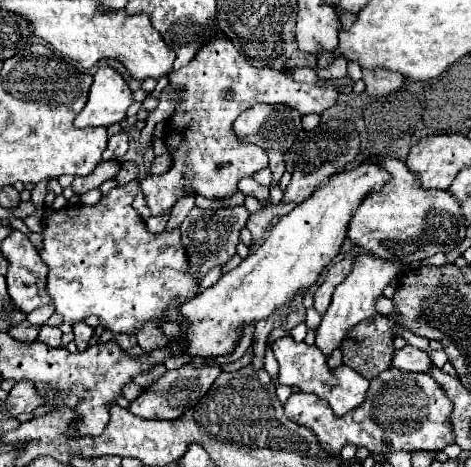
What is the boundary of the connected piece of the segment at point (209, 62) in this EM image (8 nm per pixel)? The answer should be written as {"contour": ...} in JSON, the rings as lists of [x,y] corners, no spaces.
{"contour":[[[215,36],[197,52],[191,64],[171,72],[169,84],[183,88],[183,102],[165,124],[163,136],[173,154],[173,166],[167,174],[149,176],[141,182],[153,216],[171,210],[175,200],[185,194],[203,194],[207,198],[231,196],[237,192],[237,182],[243,176],[253,176],[257,170],[267,168],[267,154],[261,148],[241,144],[233,136],[231,124],[243,110],[255,104],[285,104],[301,114],[321,114],[339,98],[335,86],[317,88],[315,84],[299,84],[285,72],[251,66],[225,36]]]}

